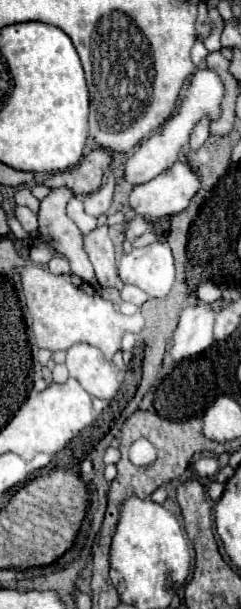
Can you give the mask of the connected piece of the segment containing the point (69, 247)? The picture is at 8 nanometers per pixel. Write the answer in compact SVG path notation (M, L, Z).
M56 187L44 201L40 201L40 233L58 253L62 253L70 261L70 269L74 275L90 281L94 277L94 269L84 251L84 241L78 227L66 217L66 201L72 195L72 189Z

